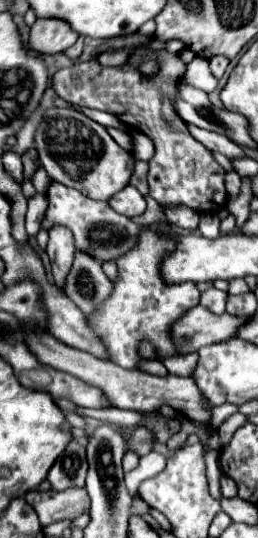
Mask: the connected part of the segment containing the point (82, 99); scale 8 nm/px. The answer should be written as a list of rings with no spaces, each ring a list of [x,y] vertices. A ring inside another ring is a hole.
[[[152,50],[150,54],[160,64],[160,72],[152,80],[144,80],[138,72],[136,58],[142,58],[142,54],[136,52],[122,68],[102,68],[96,60],[62,68],[52,76],[50,86],[66,102],[110,112],[124,124],[148,134],[154,140],[156,154],[150,160],[148,184],[154,200],[160,206],[186,206],[194,212],[218,212],[228,202],[224,188],[224,168],[212,158],[206,146],[190,136],[186,122],[172,106],[172,96],[176,94],[178,80],[186,72],[186,64],[178,58],[178,54],[158,50]]]

